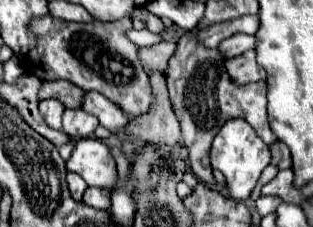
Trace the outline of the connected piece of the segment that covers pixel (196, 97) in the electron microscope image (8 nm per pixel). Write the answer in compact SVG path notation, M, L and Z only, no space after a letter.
M188 31L180 37L176 53L168 61L166 85L168 85L172 109L182 127L182 137L188 149L188 163L192 167L192 173L198 177L198 181L214 185L208 151L212 139L228 119L248 121L254 127L256 135L266 145L272 145L276 141L276 135L270 131L266 119L266 81L258 81L254 85L244 85L244 87L234 85L224 73L224 65L222 65L224 57L220 57L216 49L200 47L194 39L194 33L196 31Z

